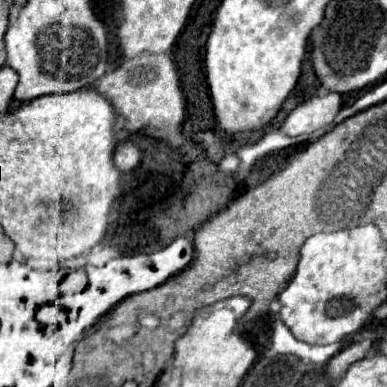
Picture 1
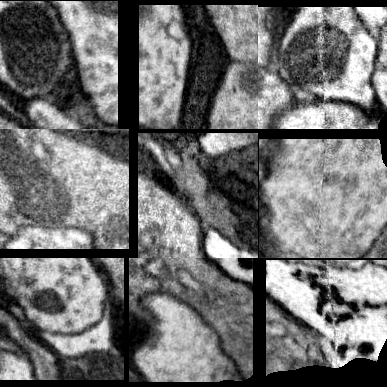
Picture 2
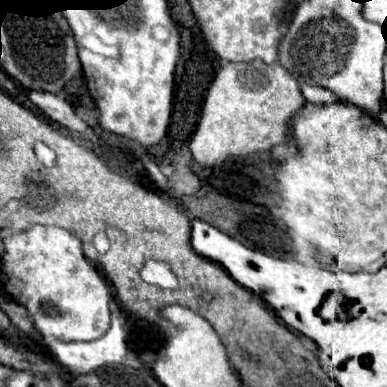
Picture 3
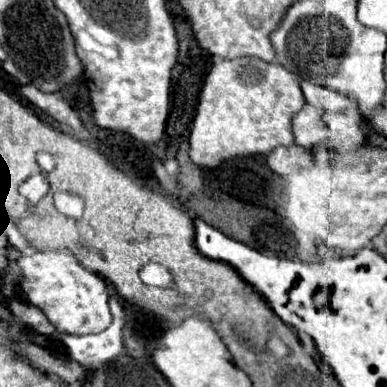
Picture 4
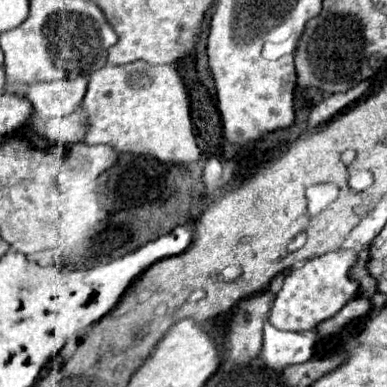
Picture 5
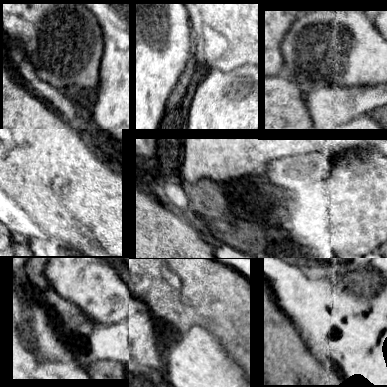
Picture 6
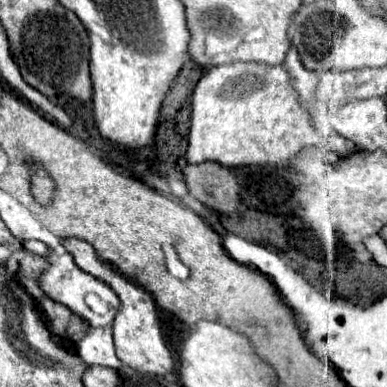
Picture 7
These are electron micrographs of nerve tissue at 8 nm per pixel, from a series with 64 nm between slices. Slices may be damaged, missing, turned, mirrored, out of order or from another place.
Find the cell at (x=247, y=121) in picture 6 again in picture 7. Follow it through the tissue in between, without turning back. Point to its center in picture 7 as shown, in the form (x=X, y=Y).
(x=245, y=113)

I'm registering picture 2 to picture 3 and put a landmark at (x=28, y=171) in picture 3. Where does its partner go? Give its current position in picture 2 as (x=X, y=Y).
(x=23, y=173)

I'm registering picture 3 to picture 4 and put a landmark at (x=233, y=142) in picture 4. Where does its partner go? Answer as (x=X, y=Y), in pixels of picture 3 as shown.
(x=235, y=149)

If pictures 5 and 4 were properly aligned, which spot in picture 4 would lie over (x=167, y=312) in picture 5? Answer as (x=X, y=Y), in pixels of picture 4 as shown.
(x=218, y=311)

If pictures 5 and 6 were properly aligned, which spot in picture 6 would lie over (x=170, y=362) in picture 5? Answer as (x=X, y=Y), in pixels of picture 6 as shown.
(x=207, y=374)

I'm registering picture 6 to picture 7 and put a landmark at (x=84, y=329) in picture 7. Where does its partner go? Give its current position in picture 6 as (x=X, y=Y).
(x=100, y=324)

